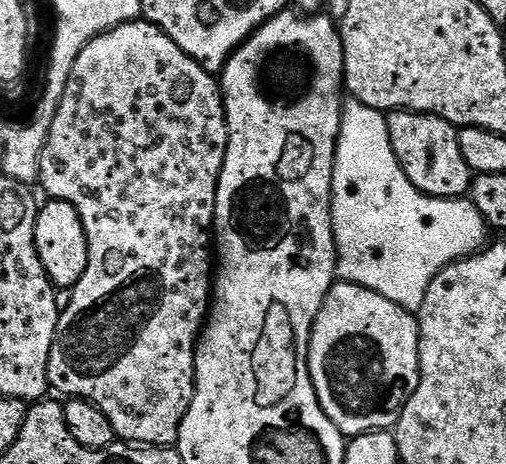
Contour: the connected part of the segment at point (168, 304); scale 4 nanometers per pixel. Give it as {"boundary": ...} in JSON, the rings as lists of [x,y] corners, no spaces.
{"boundary":[[[140,18],[138,20],[131,20],[127,24],[117,26],[108,32],[102,32],[100,36],[94,36],[85,46],[85,50],[81,50],[81,54],[77,54],[77,62],[73,62],[73,70],[69,74],[69,82],[65,82],[65,94],[61,94],[61,102],[57,106],[57,114],[53,118],[53,126],[49,126],[49,134],[45,138],[45,150],[41,150],[41,170],[39,171],[39,184],[41,188],[44,188],[44,190],[48,192],[46,195],[50,197],[50,199],[64,200],[73,205],[81,218],[83,229],[85,230],[85,238],[87,239],[87,269],[83,277],[75,283],[75,287],[70,289],[71,301],[69,302],[69,306],[62,309],[59,313],[59,325],[55,331],[55,341],[53,342],[51,353],[49,354],[47,383],[54,391],[56,388],[56,390],[60,392],[60,394],[58,393],[60,397],[88,400],[90,404],[95,404],[105,414],[105,418],[109,418],[116,437],[118,437],[120,441],[130,442],[135,446],[174,445],[179,439],[179,427],[181,426],[181,422],[193,402],[193,394],[195,393],[195,349],[199,343],[199,337],[207,319],[207,313],[213,295],[213,229],[215,226],[215,203],[217,202],[219,175],[223,169],[225,154],[227,153],[227,137],[227,115],[225,114],[225,106],[223,105],[223,89],[220,81],[216,79],[212,73],[206,72],[196,60],[189,58],[189,54],[185,54],[185,50],[181,50],[181,46],[177,46],[177,42],[173,42],[173,38],[169,38],[169,34],[165,34],[155,24],[150,24],[147,20]]]}

